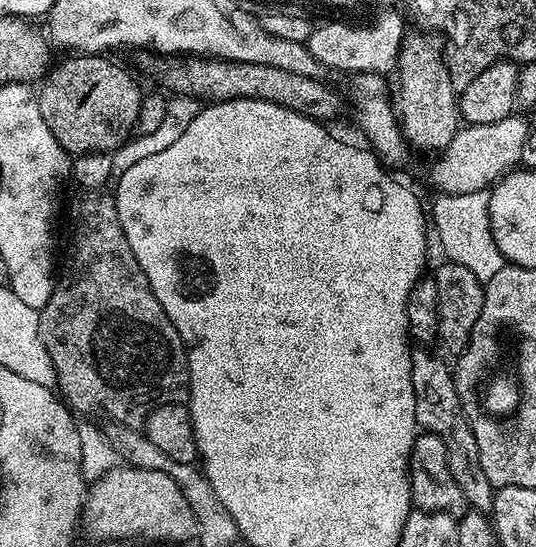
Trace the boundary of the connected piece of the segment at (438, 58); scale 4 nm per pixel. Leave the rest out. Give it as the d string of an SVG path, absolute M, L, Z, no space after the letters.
M427 30L419 31L423 32L412 31L404 39L399 52L397 115L403 135L407 137L407 143L412 149L424 148L430 154L438 154L449 146L449 142L453 142L460 130L459 98L447 64L443 61L440 37Z

